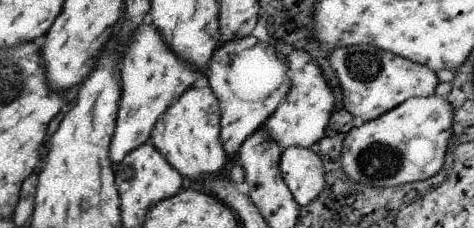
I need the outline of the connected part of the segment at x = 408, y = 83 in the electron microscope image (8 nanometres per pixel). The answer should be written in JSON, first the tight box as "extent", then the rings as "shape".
{"extent":[329,45,439,123],"shape":[[[353,45],[341,49],[335,47],[329,55],[329,63],[343,89],[343,107],[363,123],[375,121],[377,117],[385,115],[391,109],[397,109],[409,99],[423,99],[427,95],[433,95],[435,85],[439,83],[437,75],[429,71],[427,65],[413,63],[395,53],[377,49],[375,45]]]}

